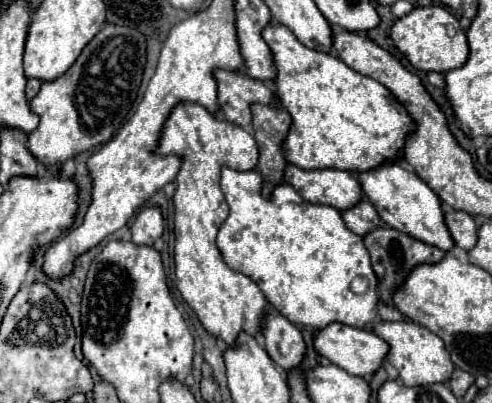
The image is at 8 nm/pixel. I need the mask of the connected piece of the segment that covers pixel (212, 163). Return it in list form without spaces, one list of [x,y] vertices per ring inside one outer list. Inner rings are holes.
[[[179,102],[163,124],[159,144],[155,148],[159,156],[179,156],[181,168],[177,172],[177,190],[173,196],[175,208],[175,276],[177,290],[185,302],[195,310],[203,328],[221,336],[227,346],[233,346],[239,332],[259,334],[261,320],[267,310],[267,300],[259,286],[245,274],[231,270],[215,244],[219,226],[229,214],[229,206],[220,188],[221,166],[233,170],[253,170],[257,166],[259,150],[255,138],[241,126],[235,126],[193,102]]]

